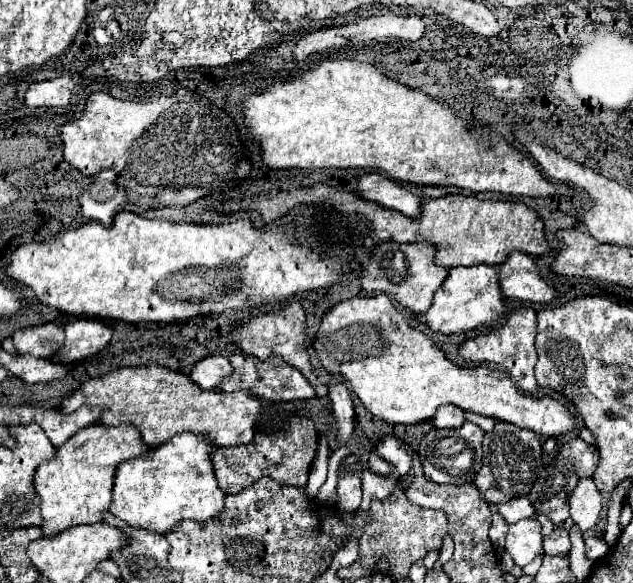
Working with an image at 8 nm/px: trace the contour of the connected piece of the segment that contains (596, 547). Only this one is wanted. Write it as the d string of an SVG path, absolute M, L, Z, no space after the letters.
M587 537L585 539L586 556L589 561L599 561L603 555L607 555L609 545L599 537Z

